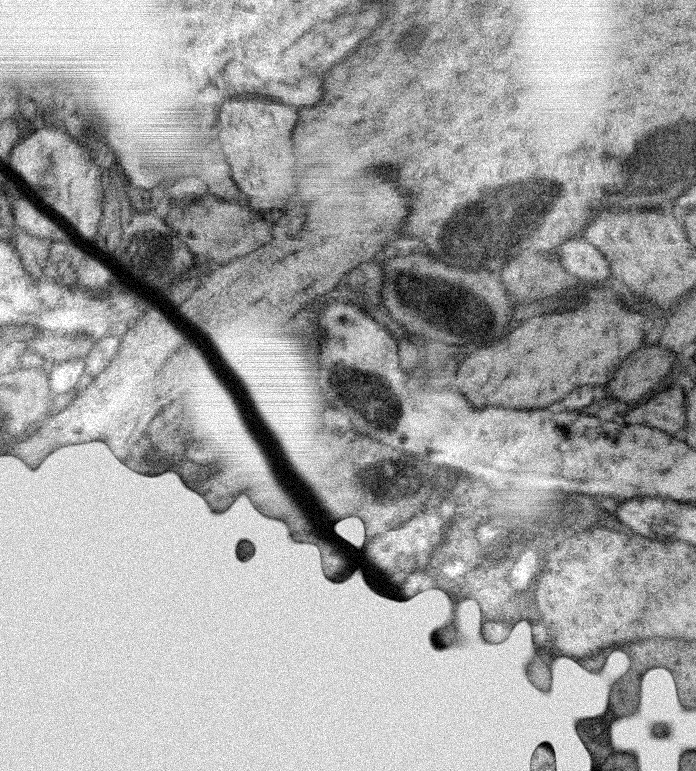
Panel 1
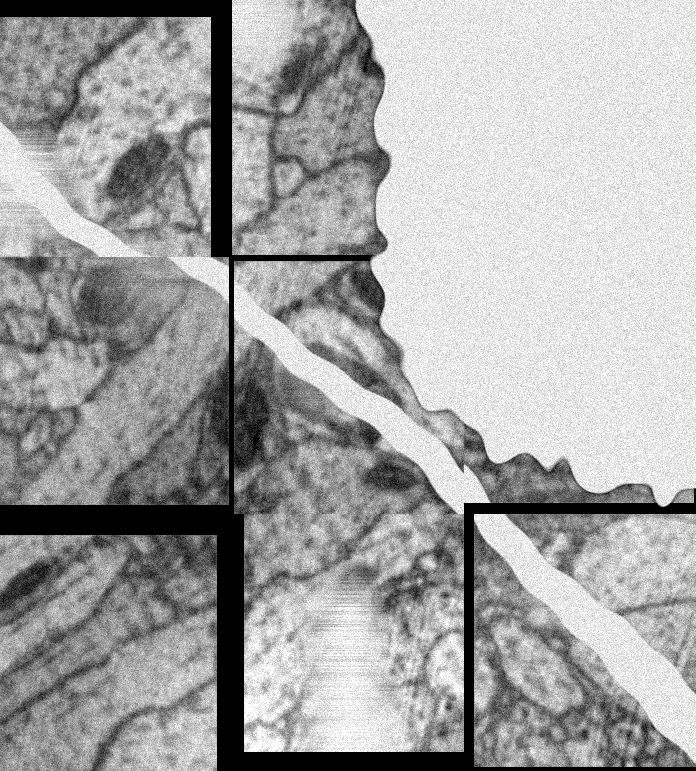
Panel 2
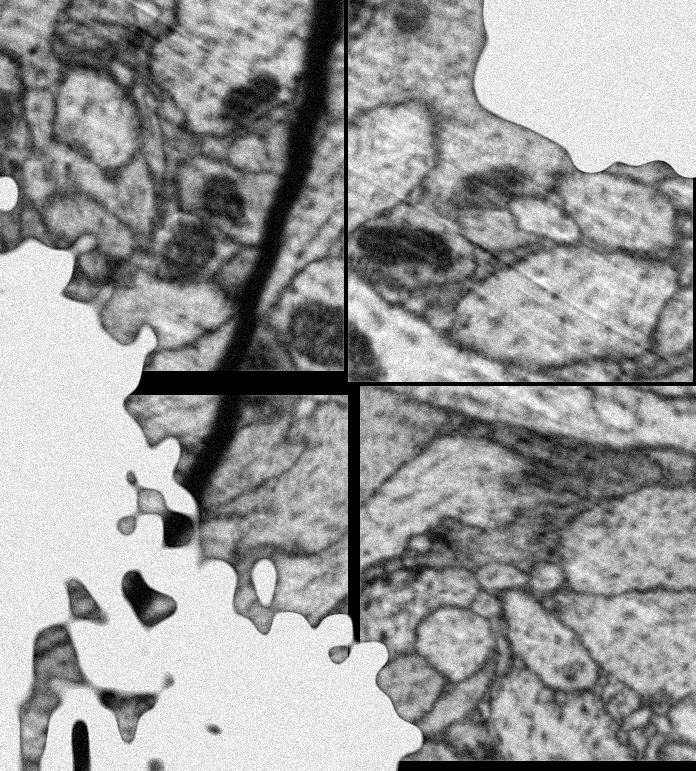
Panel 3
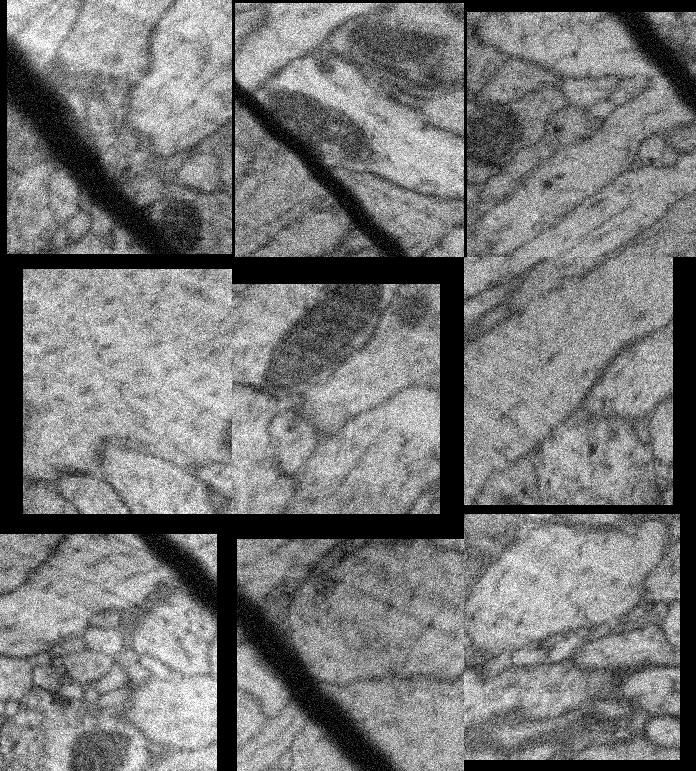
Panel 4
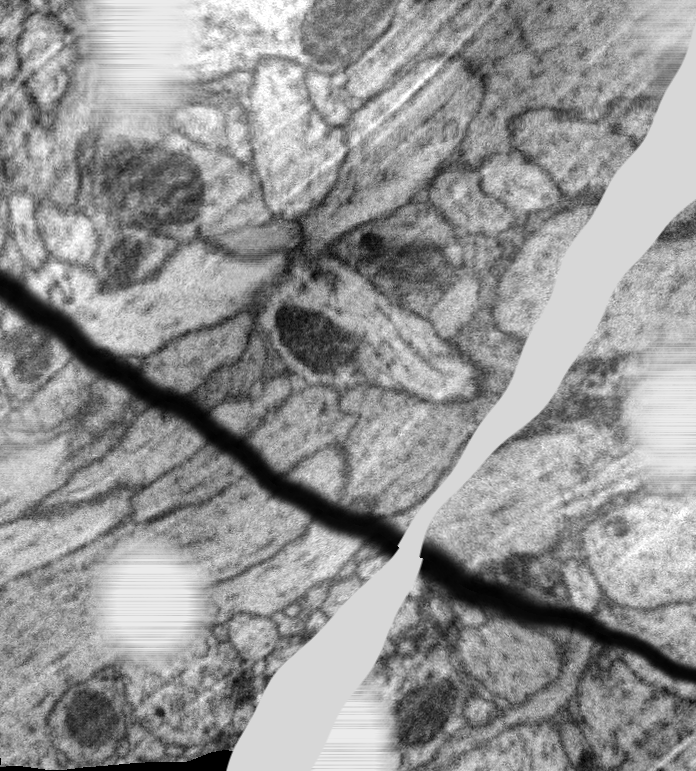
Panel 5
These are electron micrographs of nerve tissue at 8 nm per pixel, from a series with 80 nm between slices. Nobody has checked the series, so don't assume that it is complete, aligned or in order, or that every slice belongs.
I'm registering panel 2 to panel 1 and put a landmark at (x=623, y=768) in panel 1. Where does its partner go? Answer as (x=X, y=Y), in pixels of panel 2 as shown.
(x=625, y=745)

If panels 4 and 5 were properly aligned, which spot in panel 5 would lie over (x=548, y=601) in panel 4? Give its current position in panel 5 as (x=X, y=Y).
(x=622, y=324)

